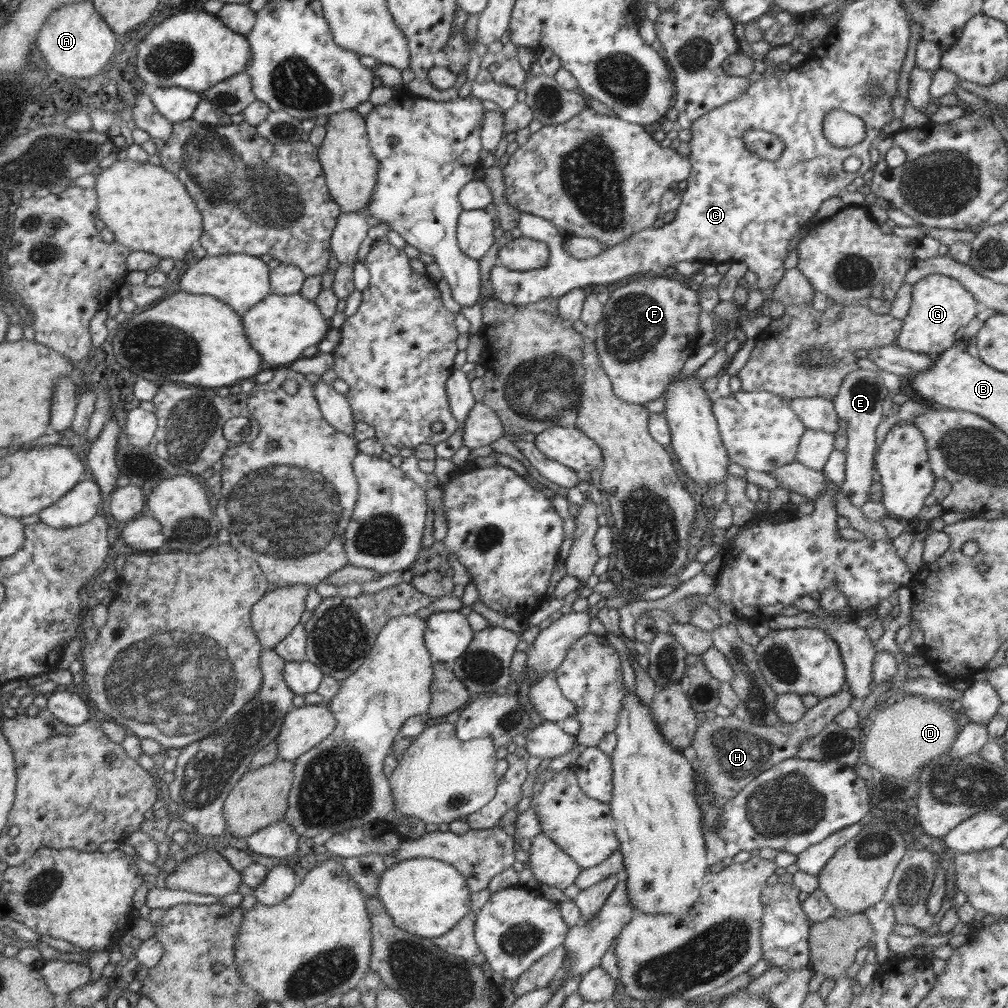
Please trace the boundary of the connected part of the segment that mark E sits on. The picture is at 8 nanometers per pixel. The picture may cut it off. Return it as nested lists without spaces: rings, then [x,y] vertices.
[[[860,367],[844,376],[840,390],[833,400],[837,416],[846,423],[843,431],[848,437],[845,449],[845,479],[839,487],[839,492],[846,495],[854,506],[860,508],[865,502],[870,501],[870,486],[874,482],[872,474],[875,471],[874,450],[877,449],[876,428],[884,420],[882,403],[890,396],[892,394],[884,386],[878,372]]]

